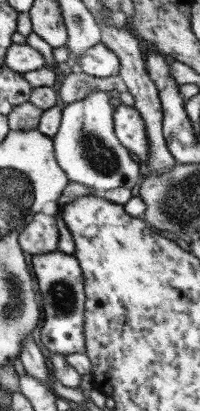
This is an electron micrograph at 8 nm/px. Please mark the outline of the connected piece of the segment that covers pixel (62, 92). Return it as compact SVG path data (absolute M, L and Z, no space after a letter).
M68 75L58 89L58 97L62 103L72 103L79 99L84 99L91 91L115 90L116 92L126 91L125 84L119 76L97 78L92 76Z

